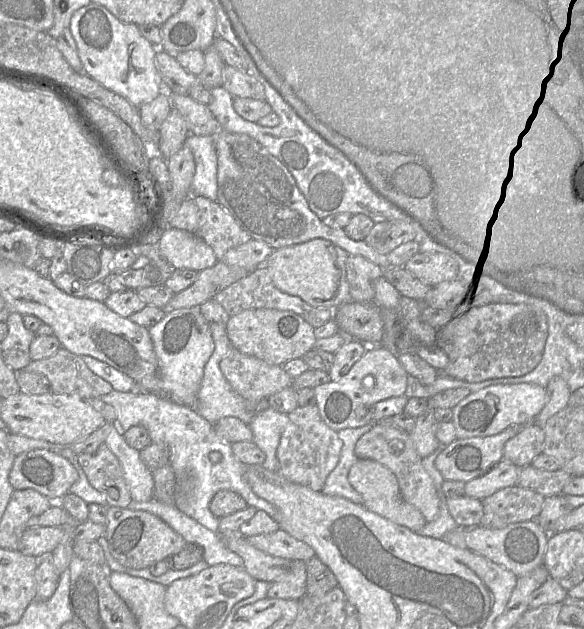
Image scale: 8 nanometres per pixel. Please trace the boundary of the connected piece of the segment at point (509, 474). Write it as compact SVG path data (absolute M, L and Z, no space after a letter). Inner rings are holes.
M503 459L484 476L466 482L464 496L483 500L502 489L519 487L517 481L520 470Z

